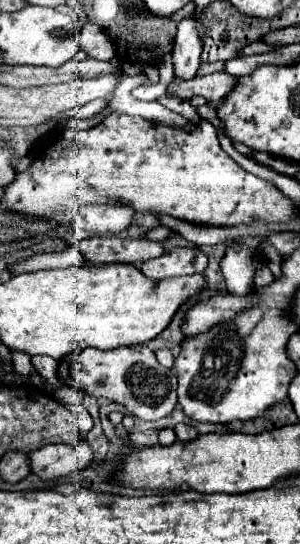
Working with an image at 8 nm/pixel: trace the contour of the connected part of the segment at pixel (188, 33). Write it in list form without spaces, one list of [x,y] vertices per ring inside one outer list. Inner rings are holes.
[[[189,16],[183,18],[177,26],[177,36],[173,44],[173,64],[175,64],[175,76],[189,78],[195,76],[203,52],[203,38],[199,36],[197,18]]]

